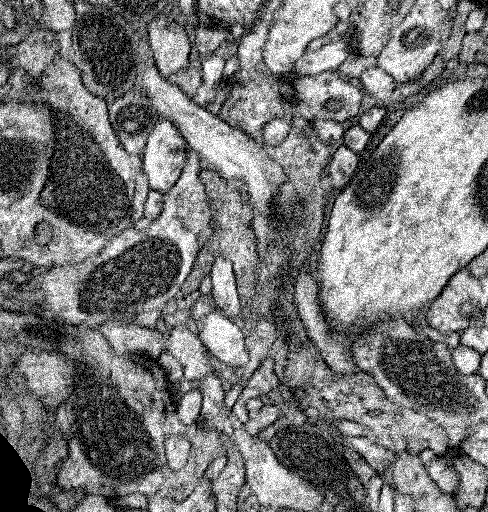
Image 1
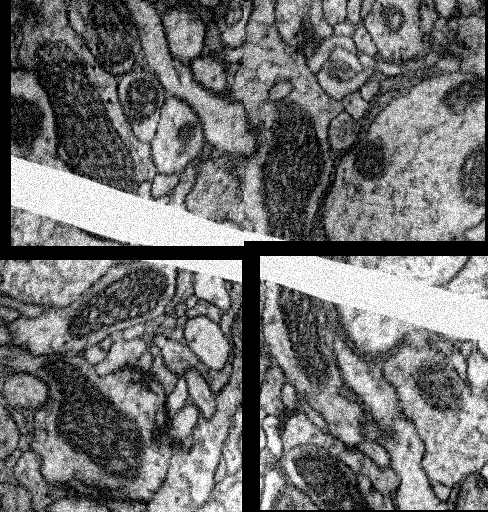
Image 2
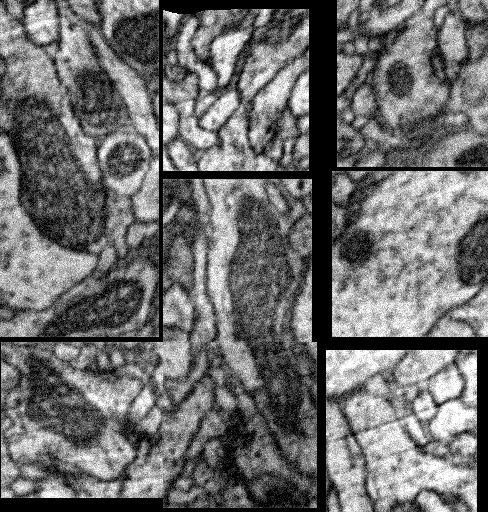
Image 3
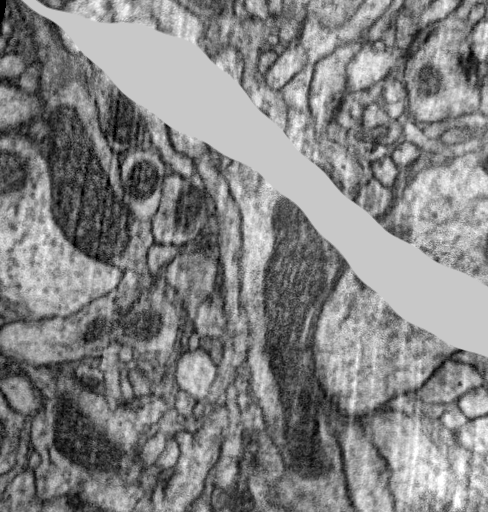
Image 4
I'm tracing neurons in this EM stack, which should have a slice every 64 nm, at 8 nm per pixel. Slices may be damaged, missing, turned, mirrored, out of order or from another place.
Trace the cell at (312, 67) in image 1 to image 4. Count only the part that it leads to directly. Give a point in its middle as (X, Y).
(371, 65)

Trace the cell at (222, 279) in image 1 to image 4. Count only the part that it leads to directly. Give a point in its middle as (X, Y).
(194, 278)

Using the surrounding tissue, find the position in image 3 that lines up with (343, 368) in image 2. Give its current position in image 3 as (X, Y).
(309, 386)

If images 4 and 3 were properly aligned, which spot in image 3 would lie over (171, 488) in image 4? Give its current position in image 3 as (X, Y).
(156, 454)

